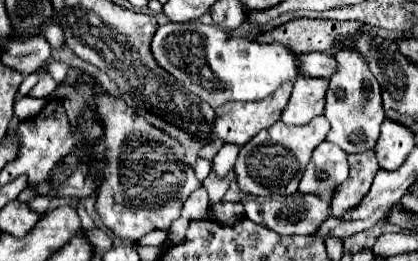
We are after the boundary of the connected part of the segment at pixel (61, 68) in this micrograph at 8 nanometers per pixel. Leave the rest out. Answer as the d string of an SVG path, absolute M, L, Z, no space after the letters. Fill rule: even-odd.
M49 61L49 63L47 63L47 71L51 73L51 77L53 77L57 83L61 83L61 81L65 79L67 71L69 71L69 65L67 65L67 63L59 63L59 61Z

